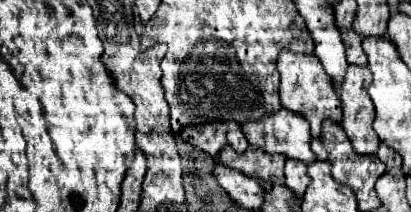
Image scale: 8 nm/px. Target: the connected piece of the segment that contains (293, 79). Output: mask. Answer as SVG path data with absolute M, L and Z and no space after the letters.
M288 48L280 50L278 56L278 72L280 72L280 102L292 112L304 114L310 124L312 136L320 134L320 126L324 118L332 118L336 122L342 120L342 106L340 98L330 84L330 76L324 72L322 62L312 54L292 54Z

